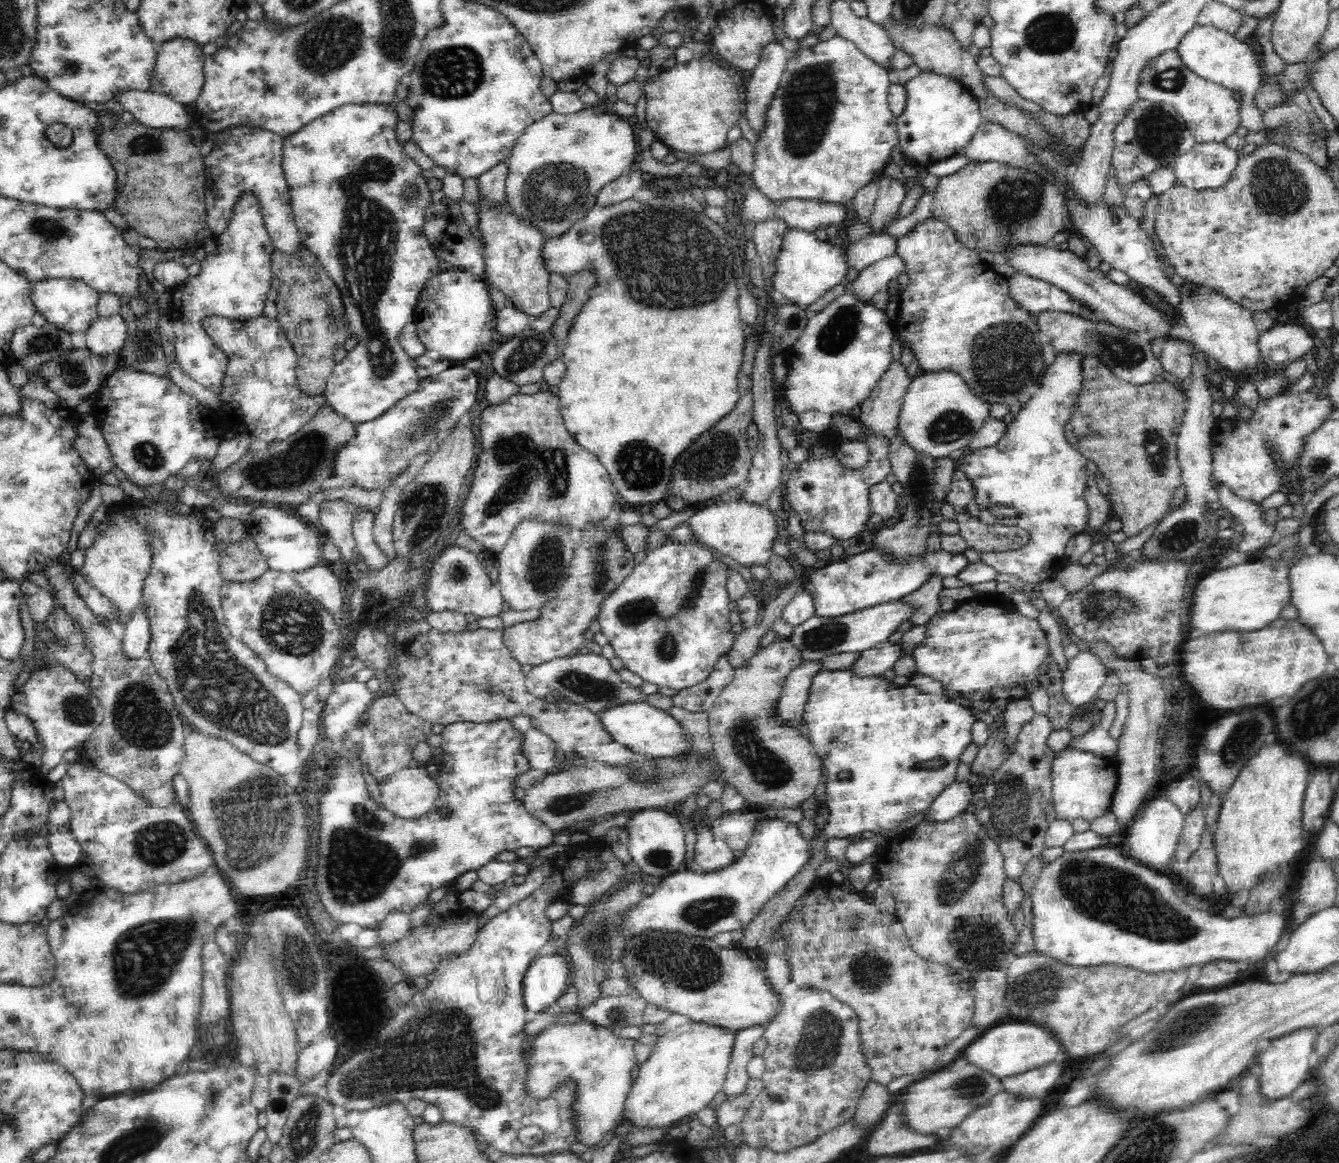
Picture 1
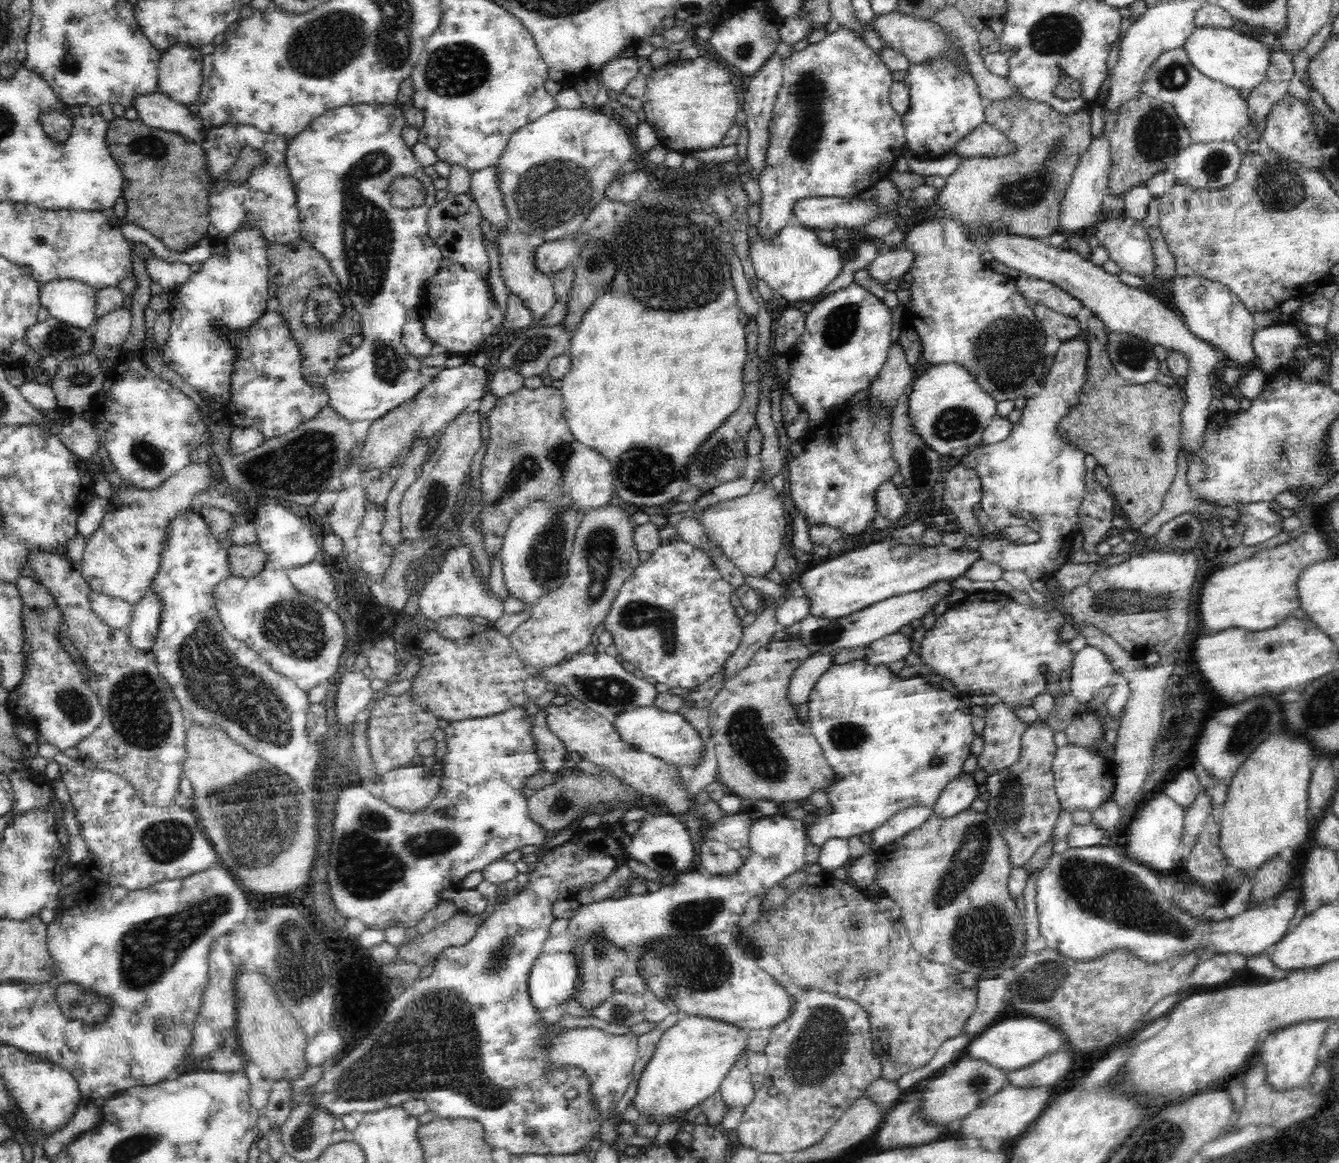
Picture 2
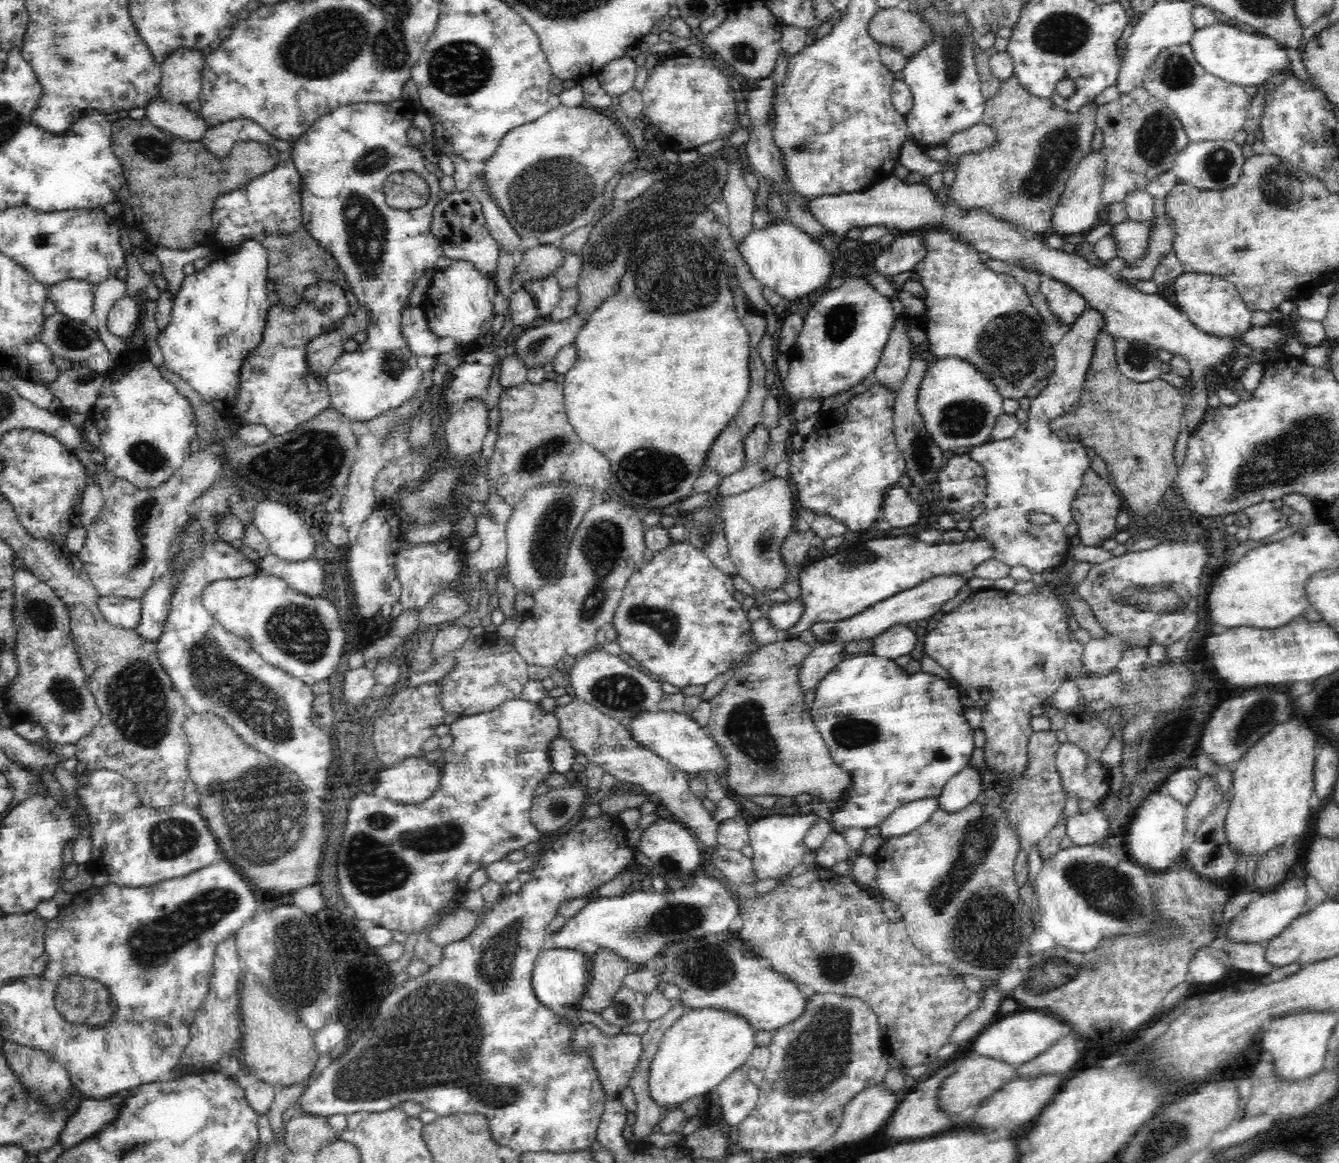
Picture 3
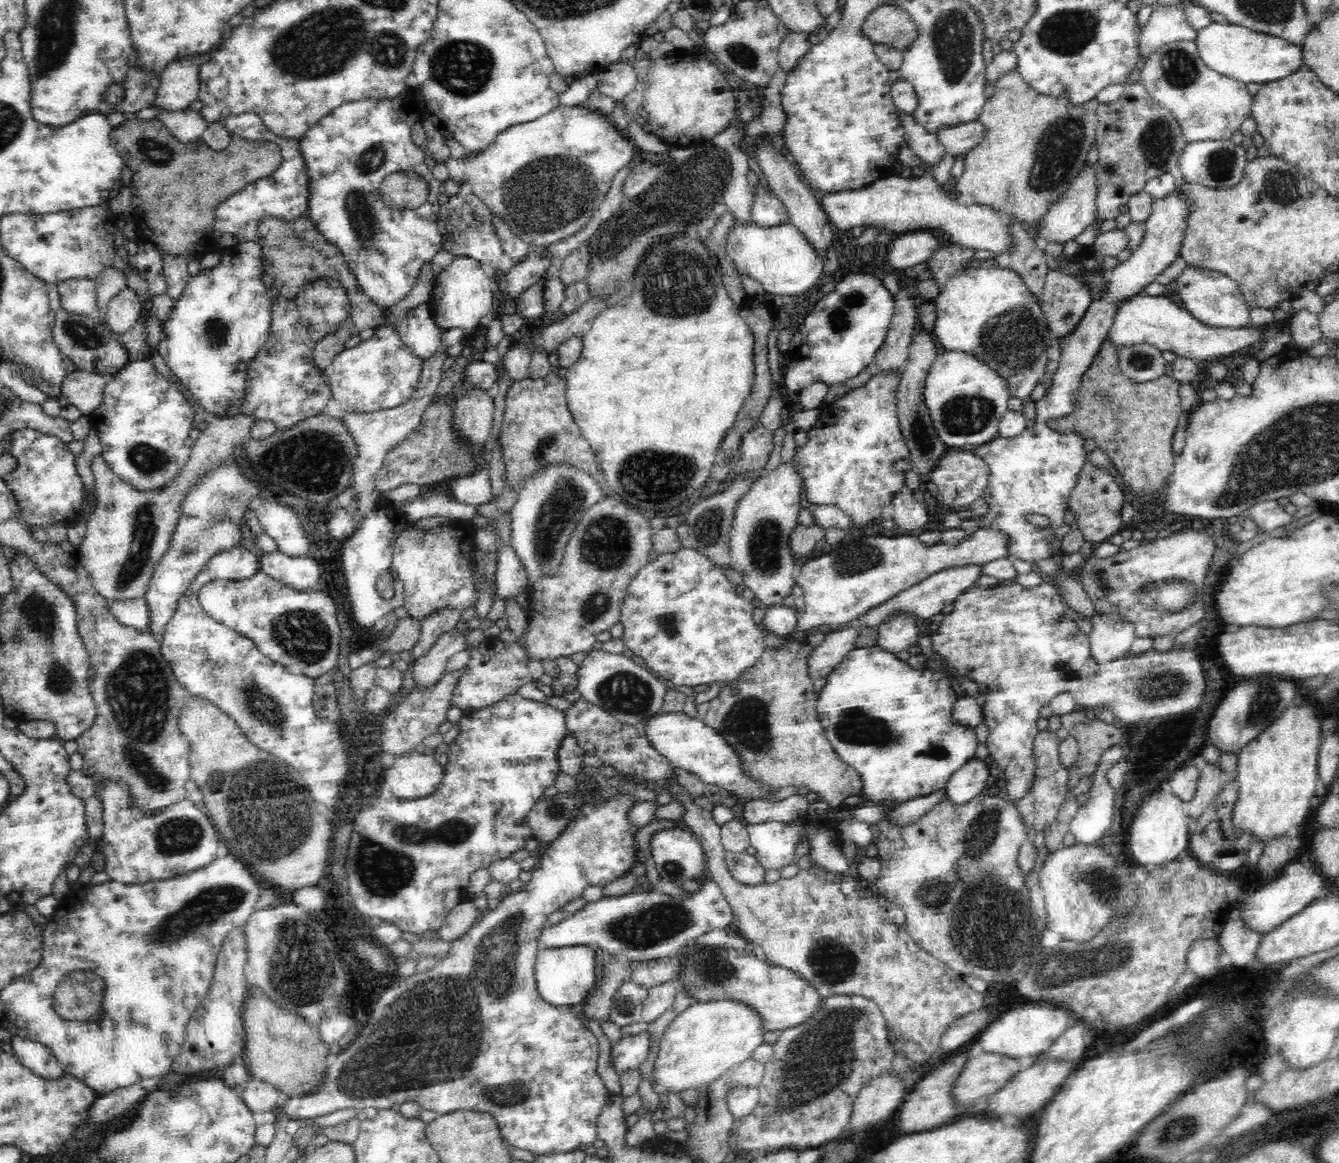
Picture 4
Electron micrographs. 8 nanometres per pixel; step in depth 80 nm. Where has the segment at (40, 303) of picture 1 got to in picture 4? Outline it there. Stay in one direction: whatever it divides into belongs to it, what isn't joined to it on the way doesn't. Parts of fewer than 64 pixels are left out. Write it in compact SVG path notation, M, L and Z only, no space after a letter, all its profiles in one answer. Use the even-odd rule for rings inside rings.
M89 277L61 280L57 283L61 308L74 314L92 316L97 310L96 287Z

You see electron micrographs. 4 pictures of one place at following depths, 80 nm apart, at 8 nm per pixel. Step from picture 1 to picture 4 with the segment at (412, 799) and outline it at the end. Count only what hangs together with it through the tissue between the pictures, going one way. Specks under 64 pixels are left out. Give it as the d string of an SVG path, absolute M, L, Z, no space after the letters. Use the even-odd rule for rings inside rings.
M415 750L402 756L398 756L394 763L385 768L384 782L390 786L393 798L402 798L406 800L410 797L428 796L435 791L437 786L442 782L445 773L445 767L436 763L436 755L417 753Z

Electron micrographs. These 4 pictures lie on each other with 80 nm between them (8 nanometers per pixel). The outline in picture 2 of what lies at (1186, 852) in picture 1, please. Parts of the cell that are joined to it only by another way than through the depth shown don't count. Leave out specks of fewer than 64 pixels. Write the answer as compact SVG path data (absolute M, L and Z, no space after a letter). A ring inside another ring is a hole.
M1201 788L1196 796L1196 800L1185 809L1185 820L1181 843L1188 848L1192 848L1196 844L1196 838L1204 828L1206 819L1212 814L1211 797L1208 791Z

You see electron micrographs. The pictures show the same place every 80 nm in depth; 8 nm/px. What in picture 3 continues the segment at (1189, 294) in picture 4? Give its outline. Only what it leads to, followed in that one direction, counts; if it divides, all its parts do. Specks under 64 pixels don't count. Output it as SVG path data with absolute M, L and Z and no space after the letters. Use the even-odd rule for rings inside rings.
M1183 272L1168 288L1176 296L1176 304L1186 313L1189 321L1216 335L1236 335L1252 328L1252 311L1239 295L1232 281L1210 273Z

